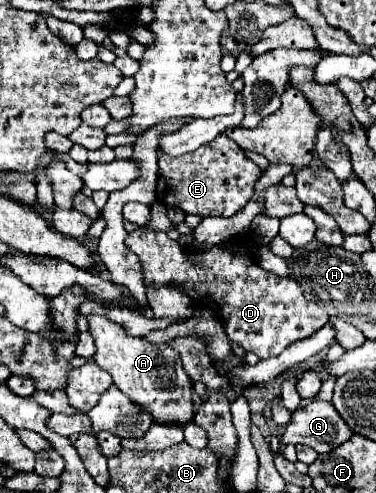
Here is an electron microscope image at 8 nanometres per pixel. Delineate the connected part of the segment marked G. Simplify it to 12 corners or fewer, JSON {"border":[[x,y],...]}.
{"border":[[313,401],[297,409],[283,443],[319,455],[351,437],[335,407]]}

